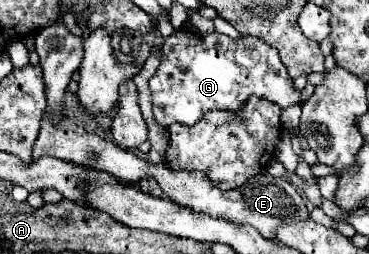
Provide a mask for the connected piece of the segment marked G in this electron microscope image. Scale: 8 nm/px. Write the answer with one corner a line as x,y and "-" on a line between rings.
176,31
172,37
164,39
162,63
150,79
150,91
154,119
160,127
172,123
194,125
210,109
238,113
250,95
264,97
282,109
300,103
300,91
292,87
292,79
288,77
278,51
252,35
230,39
218,33
200,37
192,31

